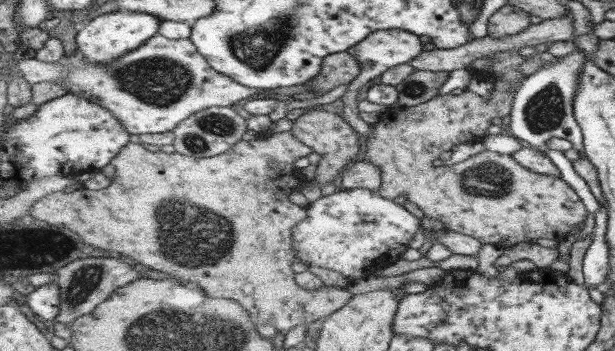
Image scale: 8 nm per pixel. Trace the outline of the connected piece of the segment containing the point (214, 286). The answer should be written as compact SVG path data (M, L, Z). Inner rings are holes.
M263 132L261 139L256 136L255 140L240 140L237 147L232 147L232 151L212 158L194 158L177 152L152 153L152 151L146 151L146 147L142 147L142 144L138 144L138 141L134 140L122 149L117 158L110 163L116 168L117 172L112 177L109 186L99 190L88 190L82 187L70 193L64 193L61 190L52 192L34 203L30 208L29 215L47 223L52 223L54 226L66 227L66 229L74 231L86 244L108 251L116 251L122 256L129 256L146 267L166 272L172 277L194 281L200 287L203 287L210 297L235 299L249 311L253 322L258 327L266 327L266 323L272 323L277 331L290 335L290 331L294 331L294 327L302 327L302 323L311 324L319 319L326 320L327 316L334 315L334 312L344 307L353 298L352 293L347 291L345 287L321 285L317 289L310 291L297 283L296 273L294 273L294 261L298 261L297 251L295 251L294 247L294 227L298 227L298 223L308 217L307 209L302 209L300 205L296 205L296 201L294 203L290 201L290 195L295 193L298 196L308 182L302 175L302 171L298 167L294 167L294 164L304 157L307 158L312 152L312 148L289 132L271 135Z

